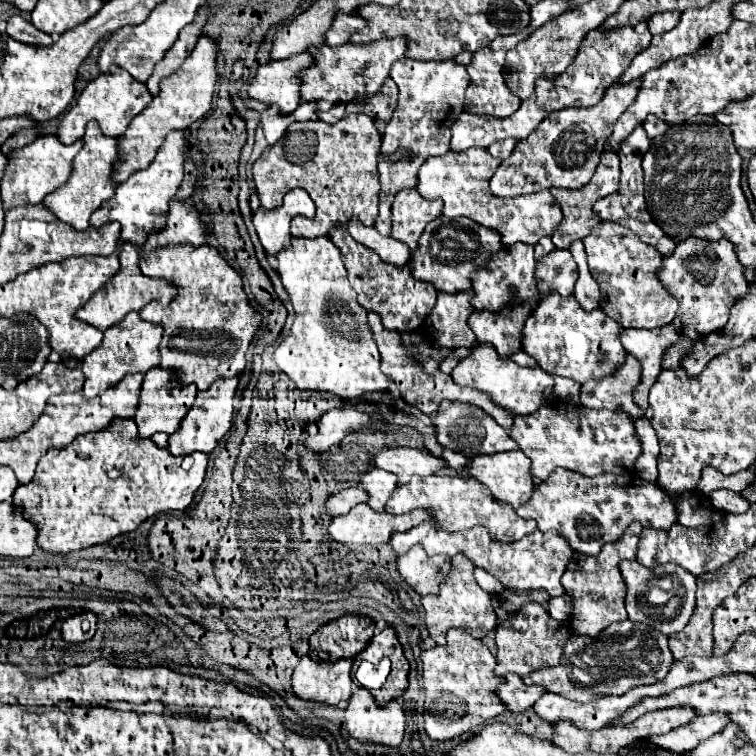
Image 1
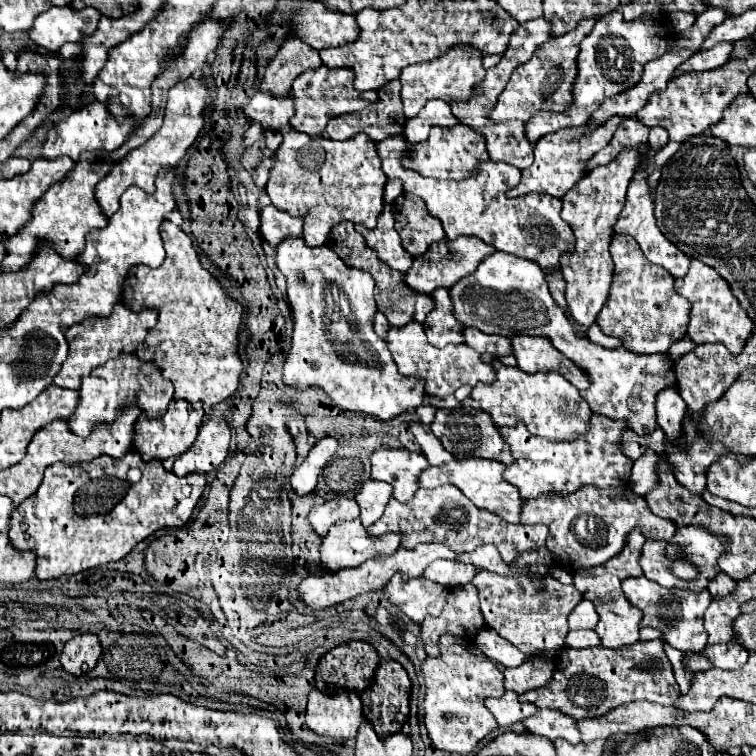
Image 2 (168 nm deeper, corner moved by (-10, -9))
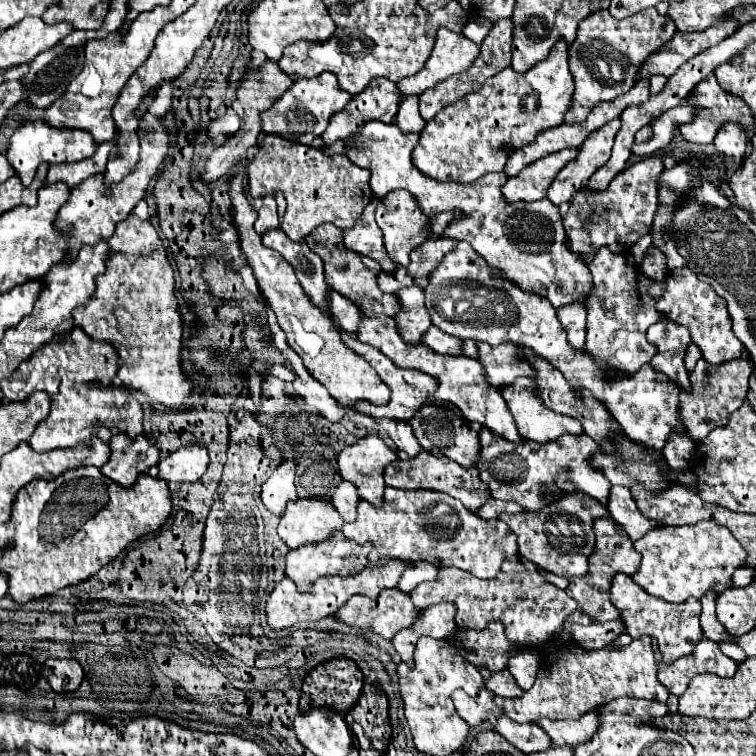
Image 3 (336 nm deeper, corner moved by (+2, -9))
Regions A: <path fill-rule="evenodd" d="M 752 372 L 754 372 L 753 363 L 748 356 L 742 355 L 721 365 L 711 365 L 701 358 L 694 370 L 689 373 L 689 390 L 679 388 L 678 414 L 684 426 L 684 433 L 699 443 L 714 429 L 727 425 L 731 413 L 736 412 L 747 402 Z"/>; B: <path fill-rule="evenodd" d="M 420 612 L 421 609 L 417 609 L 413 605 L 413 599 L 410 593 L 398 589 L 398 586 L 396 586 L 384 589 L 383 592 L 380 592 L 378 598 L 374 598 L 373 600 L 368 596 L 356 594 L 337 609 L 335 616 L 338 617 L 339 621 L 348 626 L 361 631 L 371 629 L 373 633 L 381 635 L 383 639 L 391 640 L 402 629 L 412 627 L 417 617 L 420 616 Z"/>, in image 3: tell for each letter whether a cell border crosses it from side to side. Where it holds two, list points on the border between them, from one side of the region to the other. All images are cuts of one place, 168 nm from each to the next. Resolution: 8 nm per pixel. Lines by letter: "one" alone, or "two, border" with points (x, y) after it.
A: one
B: one

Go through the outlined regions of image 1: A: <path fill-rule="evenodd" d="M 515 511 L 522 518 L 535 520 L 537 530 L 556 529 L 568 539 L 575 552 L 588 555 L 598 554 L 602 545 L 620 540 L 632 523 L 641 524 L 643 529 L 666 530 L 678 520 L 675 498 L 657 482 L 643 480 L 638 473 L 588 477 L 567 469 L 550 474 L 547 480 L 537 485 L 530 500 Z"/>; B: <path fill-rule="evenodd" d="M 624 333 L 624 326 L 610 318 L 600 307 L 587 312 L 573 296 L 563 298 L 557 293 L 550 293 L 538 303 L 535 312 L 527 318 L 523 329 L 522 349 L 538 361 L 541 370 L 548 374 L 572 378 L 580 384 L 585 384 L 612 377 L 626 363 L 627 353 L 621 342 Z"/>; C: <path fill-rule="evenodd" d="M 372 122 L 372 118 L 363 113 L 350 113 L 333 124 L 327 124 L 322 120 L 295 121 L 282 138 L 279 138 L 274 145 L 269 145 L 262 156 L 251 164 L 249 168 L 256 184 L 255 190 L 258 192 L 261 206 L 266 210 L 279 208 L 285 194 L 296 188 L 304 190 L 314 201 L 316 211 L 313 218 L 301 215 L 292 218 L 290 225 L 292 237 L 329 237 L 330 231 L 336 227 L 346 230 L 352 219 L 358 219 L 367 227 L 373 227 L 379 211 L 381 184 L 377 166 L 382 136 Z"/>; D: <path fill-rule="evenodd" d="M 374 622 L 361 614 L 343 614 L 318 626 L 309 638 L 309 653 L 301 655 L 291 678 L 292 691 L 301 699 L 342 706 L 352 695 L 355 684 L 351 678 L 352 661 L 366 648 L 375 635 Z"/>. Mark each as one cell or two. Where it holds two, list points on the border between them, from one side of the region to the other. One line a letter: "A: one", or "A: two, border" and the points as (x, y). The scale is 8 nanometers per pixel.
A: one
B: one
C: one
D: two, border (309, 653), (313, 659), (317, 660), (331, 661), (342, 657), (350, 659)

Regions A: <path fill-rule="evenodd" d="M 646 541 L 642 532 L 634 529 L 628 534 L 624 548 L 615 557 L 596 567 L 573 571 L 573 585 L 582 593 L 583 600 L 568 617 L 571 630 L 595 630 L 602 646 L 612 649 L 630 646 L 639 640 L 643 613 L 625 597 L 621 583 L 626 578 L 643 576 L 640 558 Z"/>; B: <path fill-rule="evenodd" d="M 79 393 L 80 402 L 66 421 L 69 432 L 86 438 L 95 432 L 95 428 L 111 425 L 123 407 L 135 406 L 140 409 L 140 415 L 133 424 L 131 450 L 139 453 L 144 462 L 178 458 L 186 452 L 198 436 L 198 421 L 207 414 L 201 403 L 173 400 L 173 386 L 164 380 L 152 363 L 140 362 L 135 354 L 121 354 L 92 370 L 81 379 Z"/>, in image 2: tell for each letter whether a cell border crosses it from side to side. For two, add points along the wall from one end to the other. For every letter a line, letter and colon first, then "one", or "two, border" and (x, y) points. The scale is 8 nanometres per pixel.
A: two, border (583, 599), (588, 600), (597, 613), (598, 622), (595, 625), (595, 629)
B: two, border (172, 399), (164, 409), (164, 412), (155, 418), (150, 418), (144, 412), (140, 412)

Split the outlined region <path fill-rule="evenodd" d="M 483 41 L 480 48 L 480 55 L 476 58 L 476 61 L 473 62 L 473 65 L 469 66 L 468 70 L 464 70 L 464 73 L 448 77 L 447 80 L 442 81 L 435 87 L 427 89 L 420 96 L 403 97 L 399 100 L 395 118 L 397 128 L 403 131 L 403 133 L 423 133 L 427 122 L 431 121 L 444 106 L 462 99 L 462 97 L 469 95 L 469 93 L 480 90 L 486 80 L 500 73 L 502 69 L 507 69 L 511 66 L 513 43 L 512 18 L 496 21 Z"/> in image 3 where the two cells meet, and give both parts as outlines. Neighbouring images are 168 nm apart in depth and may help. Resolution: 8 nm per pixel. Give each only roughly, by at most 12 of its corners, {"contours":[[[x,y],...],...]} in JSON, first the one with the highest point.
{"contours":[[[512,18],[496,21],[464,73],[419,96],[431,121],[511,66]],[[419,96],[399,100],[395,124],[403,133],[423,133]]]}

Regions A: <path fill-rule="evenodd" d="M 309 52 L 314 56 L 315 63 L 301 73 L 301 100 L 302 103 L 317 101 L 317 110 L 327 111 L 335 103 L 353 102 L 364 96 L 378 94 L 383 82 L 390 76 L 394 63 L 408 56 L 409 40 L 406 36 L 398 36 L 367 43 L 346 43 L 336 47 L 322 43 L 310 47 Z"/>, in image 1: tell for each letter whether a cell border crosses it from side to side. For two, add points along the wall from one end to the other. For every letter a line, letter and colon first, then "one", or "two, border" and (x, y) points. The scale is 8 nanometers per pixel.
A: one

